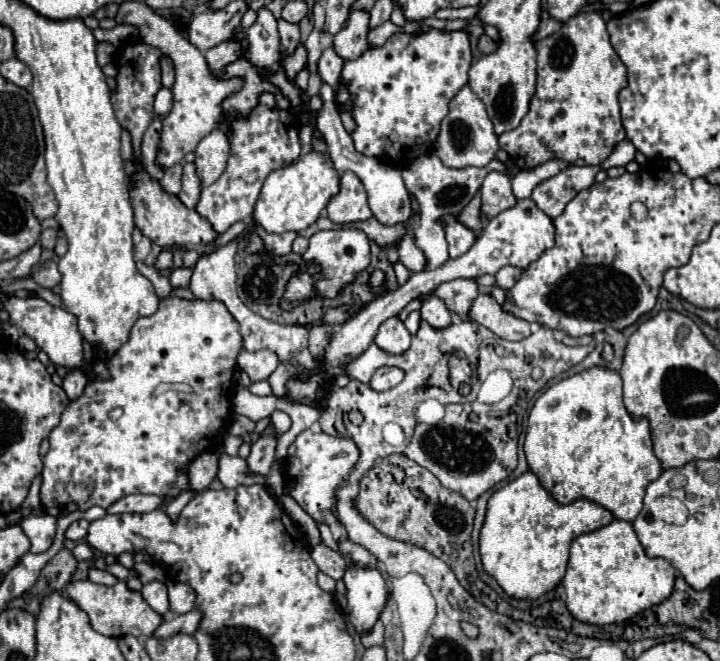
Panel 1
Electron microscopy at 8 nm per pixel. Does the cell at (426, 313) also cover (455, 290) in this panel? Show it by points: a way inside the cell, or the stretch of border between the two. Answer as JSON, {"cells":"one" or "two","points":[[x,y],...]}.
{"cells":"two","points":[[433,294],[441,298],[441,300],[443,300],[443,302],[445,302],[445,304],[447,305],[447,308],[454,315]]}

